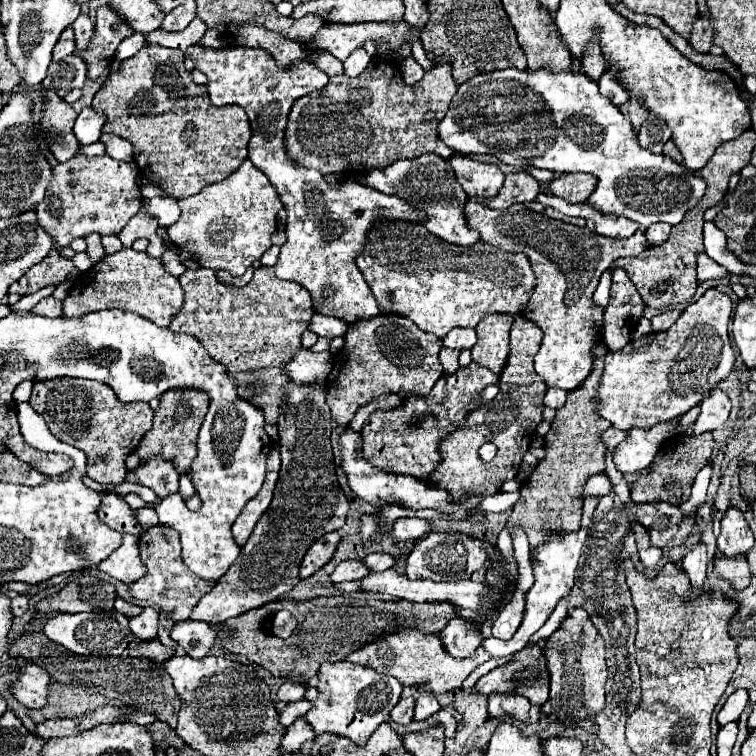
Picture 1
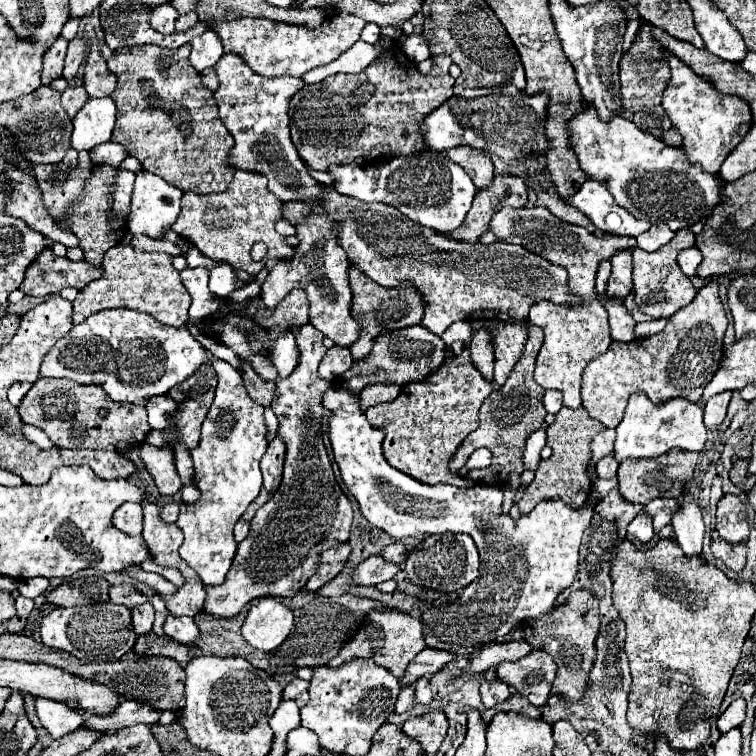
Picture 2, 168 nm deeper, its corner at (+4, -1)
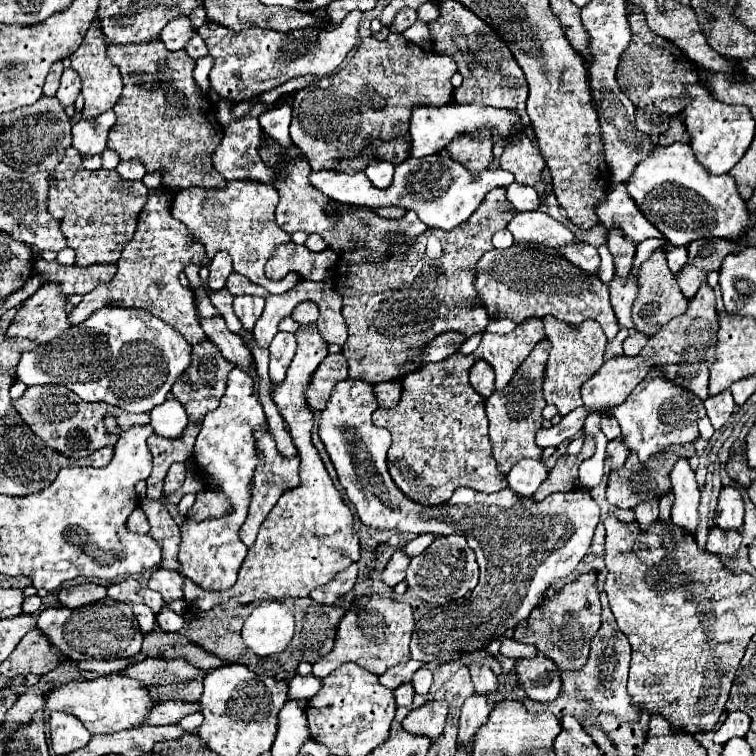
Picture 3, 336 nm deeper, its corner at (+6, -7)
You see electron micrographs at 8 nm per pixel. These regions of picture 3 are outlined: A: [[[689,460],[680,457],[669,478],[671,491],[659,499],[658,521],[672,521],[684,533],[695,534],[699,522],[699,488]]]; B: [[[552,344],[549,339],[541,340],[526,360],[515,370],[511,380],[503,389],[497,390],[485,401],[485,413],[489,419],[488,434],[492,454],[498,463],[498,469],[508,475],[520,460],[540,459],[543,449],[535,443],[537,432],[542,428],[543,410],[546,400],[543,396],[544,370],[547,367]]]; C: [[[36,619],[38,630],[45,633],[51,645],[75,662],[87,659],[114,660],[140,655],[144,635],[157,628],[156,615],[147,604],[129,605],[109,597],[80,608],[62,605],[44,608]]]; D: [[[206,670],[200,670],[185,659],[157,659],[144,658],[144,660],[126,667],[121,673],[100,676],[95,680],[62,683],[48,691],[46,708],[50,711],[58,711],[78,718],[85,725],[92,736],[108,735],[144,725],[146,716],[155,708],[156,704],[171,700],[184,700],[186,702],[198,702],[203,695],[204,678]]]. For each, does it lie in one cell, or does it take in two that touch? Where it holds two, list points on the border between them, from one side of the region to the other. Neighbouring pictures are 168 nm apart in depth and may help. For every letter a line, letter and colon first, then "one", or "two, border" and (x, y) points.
A: two, border (671, 490), (673, 503), (670, 520)
B: one
C: two, border (132, 605), (132, 612), (143, 635)
D: two, border (120, 674), (130, 676), (143, 683), (150, 696), (157, 703)

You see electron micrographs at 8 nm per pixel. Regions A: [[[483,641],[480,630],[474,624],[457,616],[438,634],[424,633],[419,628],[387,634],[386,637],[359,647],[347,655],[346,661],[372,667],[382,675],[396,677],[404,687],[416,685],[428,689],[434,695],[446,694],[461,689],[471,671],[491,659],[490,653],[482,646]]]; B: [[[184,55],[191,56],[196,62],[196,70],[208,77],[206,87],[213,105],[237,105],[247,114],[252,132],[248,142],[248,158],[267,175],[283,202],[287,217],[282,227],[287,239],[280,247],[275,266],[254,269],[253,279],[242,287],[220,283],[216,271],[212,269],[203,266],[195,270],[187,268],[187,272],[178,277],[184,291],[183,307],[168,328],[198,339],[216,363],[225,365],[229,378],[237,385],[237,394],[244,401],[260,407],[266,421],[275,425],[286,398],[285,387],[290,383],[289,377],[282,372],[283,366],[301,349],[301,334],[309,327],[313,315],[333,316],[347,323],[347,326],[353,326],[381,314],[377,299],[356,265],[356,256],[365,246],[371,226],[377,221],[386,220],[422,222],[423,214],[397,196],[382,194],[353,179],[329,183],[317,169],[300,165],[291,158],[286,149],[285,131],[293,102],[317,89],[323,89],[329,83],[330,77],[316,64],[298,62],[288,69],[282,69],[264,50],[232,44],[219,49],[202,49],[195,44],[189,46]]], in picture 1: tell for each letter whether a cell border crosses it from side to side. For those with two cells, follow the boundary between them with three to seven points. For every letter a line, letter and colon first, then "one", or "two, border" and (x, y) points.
A: two, border (438, 634), (440, 644), (450, 654), (459, 658), (470, 655), (481, 646)
B: two, border (273, 267), (274, 274), (278, 278), (298, 282), (308, 292), (312, 310), (315, 313)

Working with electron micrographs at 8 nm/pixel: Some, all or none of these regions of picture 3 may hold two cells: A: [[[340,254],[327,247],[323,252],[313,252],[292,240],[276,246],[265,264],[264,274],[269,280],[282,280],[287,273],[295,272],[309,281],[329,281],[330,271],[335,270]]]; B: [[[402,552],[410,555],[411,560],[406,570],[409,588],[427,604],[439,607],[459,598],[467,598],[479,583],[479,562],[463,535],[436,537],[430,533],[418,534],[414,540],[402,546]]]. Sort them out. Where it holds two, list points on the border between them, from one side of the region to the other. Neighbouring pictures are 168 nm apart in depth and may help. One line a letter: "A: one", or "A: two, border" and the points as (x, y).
A: one
B: two, border (436, 537), (422, 552), (410, 558)

